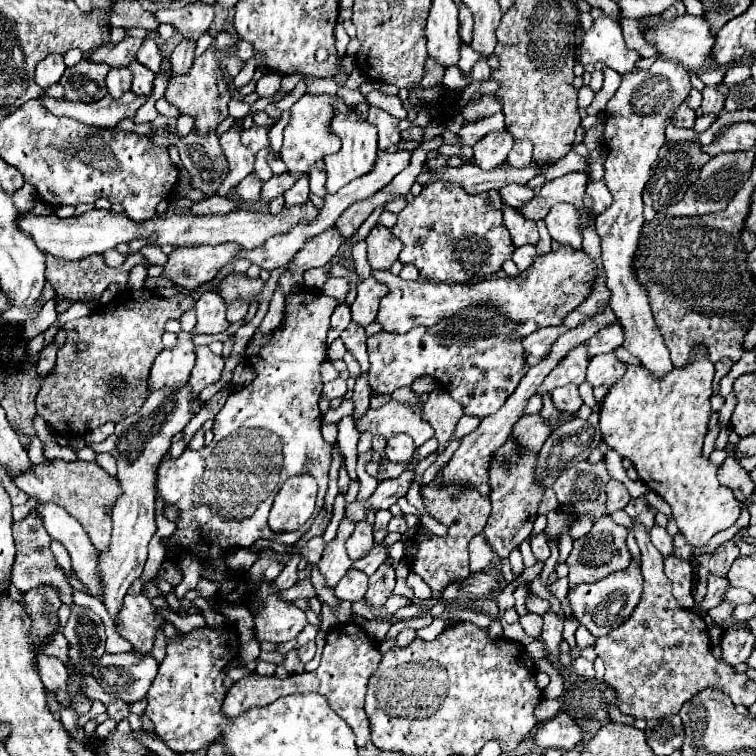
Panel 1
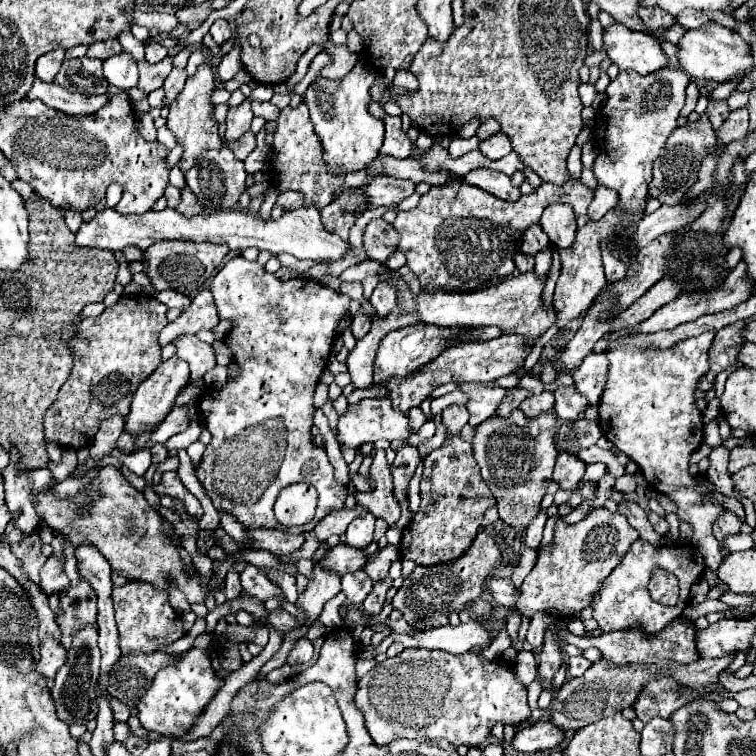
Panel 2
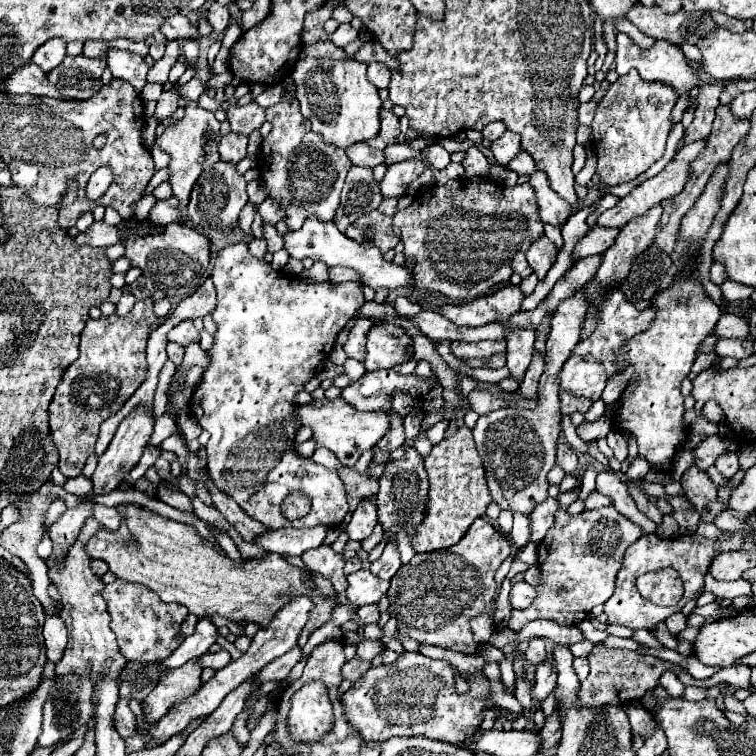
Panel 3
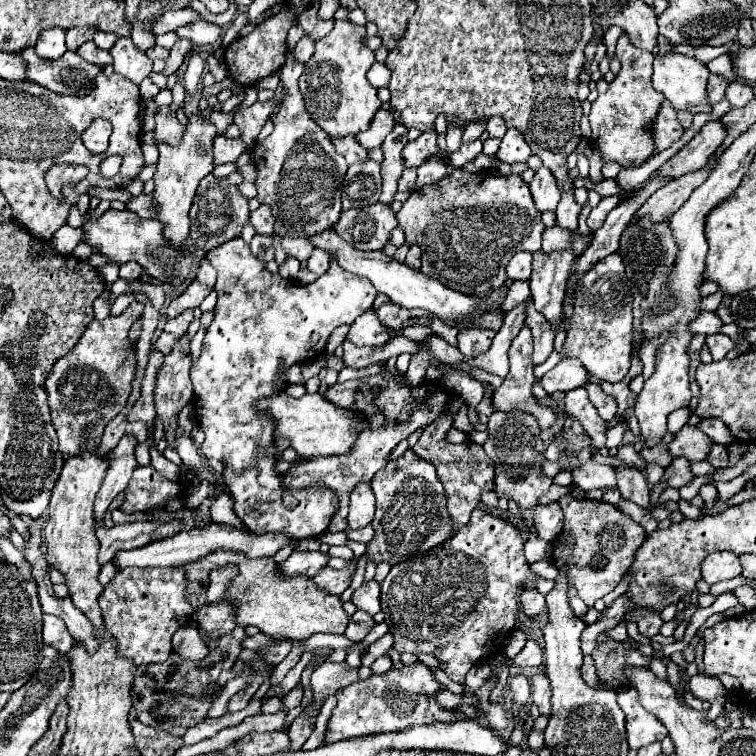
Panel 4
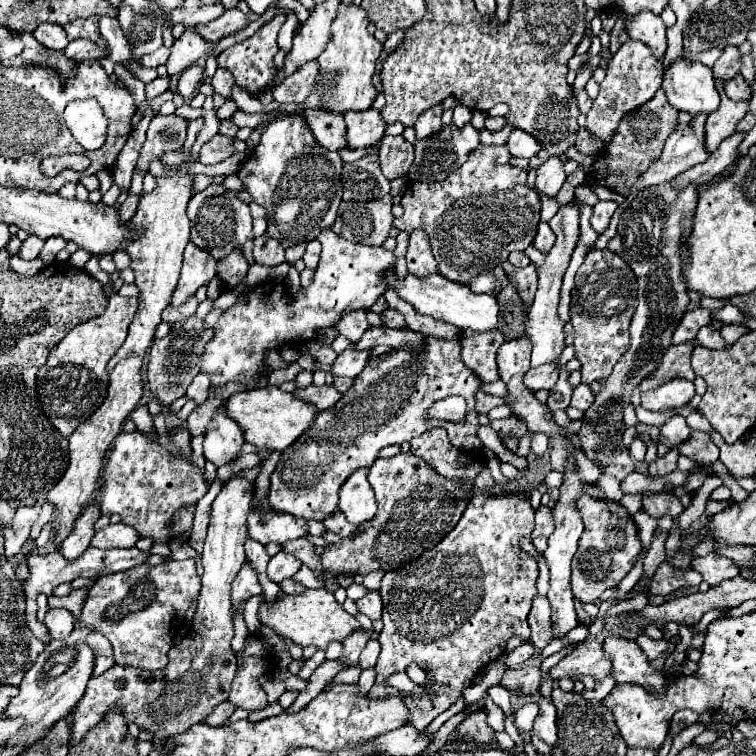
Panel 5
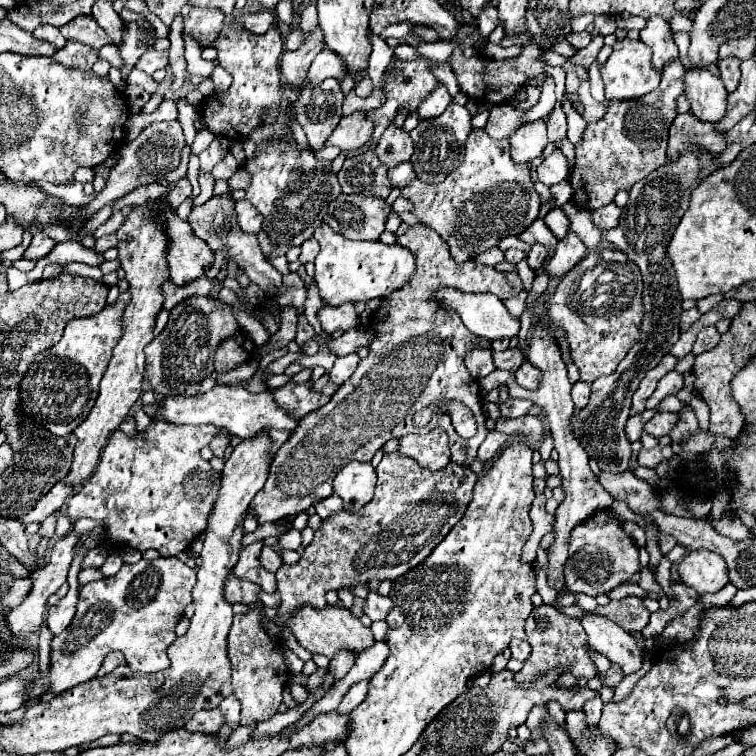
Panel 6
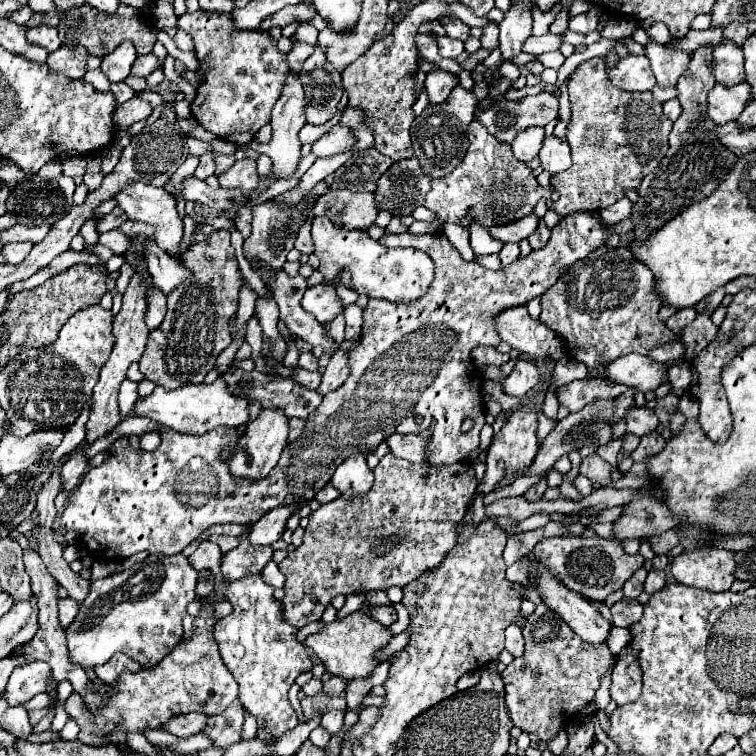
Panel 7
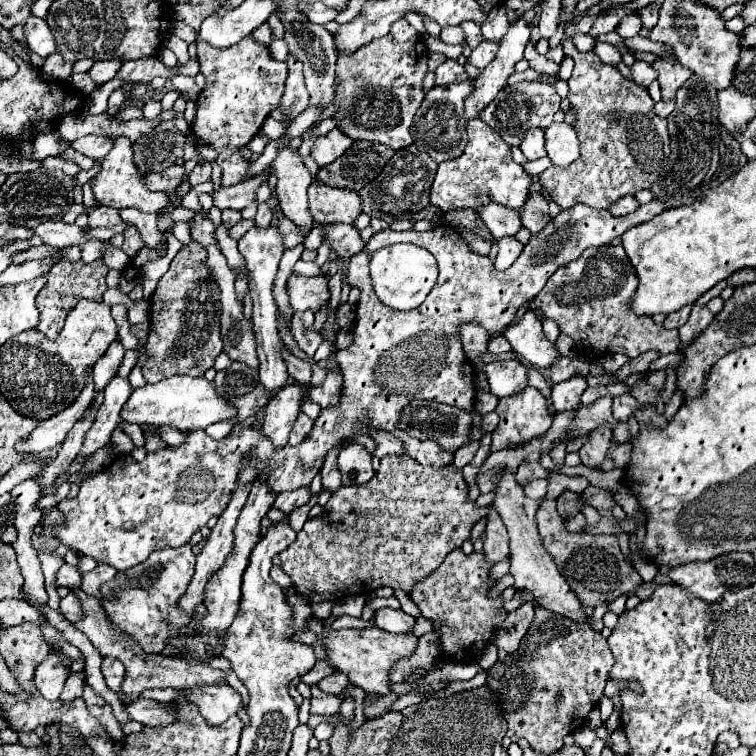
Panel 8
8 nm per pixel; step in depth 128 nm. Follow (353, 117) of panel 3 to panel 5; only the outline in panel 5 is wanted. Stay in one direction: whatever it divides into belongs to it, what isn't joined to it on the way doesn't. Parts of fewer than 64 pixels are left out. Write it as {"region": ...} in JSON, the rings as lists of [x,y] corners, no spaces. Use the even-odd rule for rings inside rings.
{"region":[[[340,4],[340,10],[332,22],[332,38],[326,50],[316,58],[320,76],[318,76],[318,82],[314,84],[312,94],[306,98],[304,108],[322,108],[336,114],[346,114],[350,110],[362,112],[372,106],[374,98],[378,96],[372,76],[376,72],[374,66],[382,50],[382,44],[368,34],[366,30],[368,24],[370,20],[360,6]]]}

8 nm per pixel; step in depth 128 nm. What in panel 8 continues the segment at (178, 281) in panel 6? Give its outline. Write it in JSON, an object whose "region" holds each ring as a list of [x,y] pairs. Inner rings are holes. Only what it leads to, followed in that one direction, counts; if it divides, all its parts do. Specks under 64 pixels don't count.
{"region":[[[124,136],[116,138],[114,148],[110,150],[110,154],[104,160],[100,160],[100,164],[102,164],[102,172],[96,178],[92,178],[92,190],[100,204],[118,208],[118,210],[120,208],[138,208],[138,210],[154,212],[154,214],[164,212],[172,204],[172,198],[168,194],[158,194],[158,192],[152,192],[146,188],[146,184],[142,182],[142,176],[138,174],[138,170],[132,164],[132,142],[128,138],[124,138]]]}

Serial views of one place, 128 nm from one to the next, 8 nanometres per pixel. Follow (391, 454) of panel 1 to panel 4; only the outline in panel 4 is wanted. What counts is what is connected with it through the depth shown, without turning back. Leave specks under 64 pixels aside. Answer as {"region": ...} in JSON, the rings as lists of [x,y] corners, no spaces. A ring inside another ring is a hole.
{"region":[[[406,450],[400,458],[390,460],[374,476],[370,486],[376,496],[376,518],[372,522],[376,534],[368,544],[366,554],[372,562],[388,562],[394,566],[438,546],[448,538],[452,522],[446,512],[444,488],[430,462],[418,458],[412,450]]]}

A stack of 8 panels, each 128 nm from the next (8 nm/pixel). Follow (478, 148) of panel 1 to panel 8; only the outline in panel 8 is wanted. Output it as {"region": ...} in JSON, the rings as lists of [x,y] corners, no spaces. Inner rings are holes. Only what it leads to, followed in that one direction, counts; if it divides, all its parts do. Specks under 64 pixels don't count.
{"region":[[[540,128],[528,130],[528,134],[524,136],[524,140],[520,144],[520,150],[528,160],[538,160],[538,158],[546,156],[546,152],[544,152],[544,130],[540,130]]]}

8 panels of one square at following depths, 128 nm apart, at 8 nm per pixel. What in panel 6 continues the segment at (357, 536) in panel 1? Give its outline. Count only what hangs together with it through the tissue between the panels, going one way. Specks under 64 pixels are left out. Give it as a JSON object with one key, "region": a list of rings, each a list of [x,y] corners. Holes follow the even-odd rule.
{"region":[[[350,462],[334,478],[334,492],[342,498],[346,512],[358,512],[372,500],[376,486],[376,474],[372,464]]]}

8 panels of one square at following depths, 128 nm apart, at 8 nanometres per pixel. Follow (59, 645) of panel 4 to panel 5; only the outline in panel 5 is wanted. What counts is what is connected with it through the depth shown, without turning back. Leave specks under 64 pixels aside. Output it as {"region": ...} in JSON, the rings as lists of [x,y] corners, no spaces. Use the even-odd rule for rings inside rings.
{"region":[[[48,608],[44,626],[48,628],[52,640],[64,640],[72,634],[74,624],[72,624],[72,614],[64,608]]]}

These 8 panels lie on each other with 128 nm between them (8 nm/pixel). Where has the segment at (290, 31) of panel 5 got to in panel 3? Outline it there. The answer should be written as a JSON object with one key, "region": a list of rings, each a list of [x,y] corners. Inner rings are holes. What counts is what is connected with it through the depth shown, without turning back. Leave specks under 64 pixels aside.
{"region":[[[284,96],[280,104],[266,110],[266,120],[272,122],[274,128],[262,142],[258,162],[260,174],[270,198],[282,198],[288,228],[298,230],[310,216],[316,216],[324,222],[332,220],[340,204],[344,178],[352,166],[352,162],[346,158],[346,152],[326,146],[322,138],[310,130],[310,122],[300,114],[296,98]]]}

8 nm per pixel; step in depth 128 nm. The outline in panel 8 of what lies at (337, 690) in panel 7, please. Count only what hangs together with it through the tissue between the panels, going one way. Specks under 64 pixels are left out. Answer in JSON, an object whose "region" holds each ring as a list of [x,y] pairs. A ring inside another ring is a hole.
{"region":[[[312,686],[312,698],[310,698],[310,714],[322,714],[332,716],[338,712],[342,704],[340,694],[324,694],[316,686]]]}

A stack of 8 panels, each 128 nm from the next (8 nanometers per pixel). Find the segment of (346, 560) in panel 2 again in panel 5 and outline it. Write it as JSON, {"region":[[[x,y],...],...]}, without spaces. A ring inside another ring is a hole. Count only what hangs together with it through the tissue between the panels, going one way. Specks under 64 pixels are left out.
{"region":[[[278,552],[276,556],[270,558],[270,564],[268,564],[268,578],[276,584],[280,584],[282,580],[286,578],[292,578],[298,570],[300,570],[302,562],[296,560],[292,554],[288,552]]]}

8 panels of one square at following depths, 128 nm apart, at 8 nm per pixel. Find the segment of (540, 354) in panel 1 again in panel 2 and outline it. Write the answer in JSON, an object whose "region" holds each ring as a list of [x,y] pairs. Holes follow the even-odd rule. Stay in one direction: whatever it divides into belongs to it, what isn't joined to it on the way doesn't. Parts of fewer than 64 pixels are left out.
{"region":[[[504,334],[500,338],[494,340],[486,340],[486,342],[476,342],[476,344],[460,344],[460,346],[452,346],[448,348],[444,354],[440,354],[434,362],[430,362],[430,366],[424,366],[418,374],[414,374],[412,378],[394,378],[388,384],[390,390],[390,400],[394,404],[394,408],[408,412],[412,406],[420,406],[424,402],[426,396],[430,396],[432,388],[438,384],[446,384],[446,382],[492,382],[500,376],[512,374],[518,368],[524,366],[530,350],[536,346],[538,338],[522,338],[520,334]]]}

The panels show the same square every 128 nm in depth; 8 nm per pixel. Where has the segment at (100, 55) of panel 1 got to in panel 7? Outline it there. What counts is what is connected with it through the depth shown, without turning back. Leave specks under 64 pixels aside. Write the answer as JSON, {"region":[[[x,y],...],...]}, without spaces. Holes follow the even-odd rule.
{"region":[[[60,46],[56,52],[48,54],[46,64],[50,66],[52,72],[60,72],[66,74],[68,78],[82,78],[86,74],[86,60],[88,60],[88,52],[86,48],[78,46],[78,48],[70,48],[70,46]]]}

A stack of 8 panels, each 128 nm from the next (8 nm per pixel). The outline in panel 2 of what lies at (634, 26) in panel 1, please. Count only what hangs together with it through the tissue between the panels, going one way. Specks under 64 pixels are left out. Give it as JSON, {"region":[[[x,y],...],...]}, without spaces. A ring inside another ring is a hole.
{"region":[[[640,8],[640,10],[638,10],[638,16],[640,16],[642,24],[648,28],[648,32],[658,30],[658,28],[668,30],[668,28],[672,28],[672,26],[676,24],[674,16],[666,14],[666,12],[660,10],[660,8]]]}

